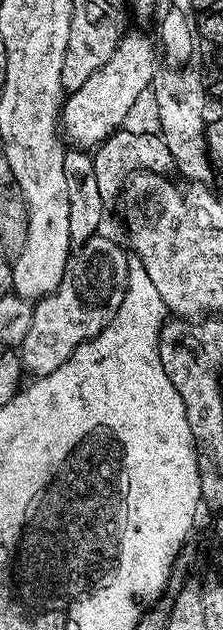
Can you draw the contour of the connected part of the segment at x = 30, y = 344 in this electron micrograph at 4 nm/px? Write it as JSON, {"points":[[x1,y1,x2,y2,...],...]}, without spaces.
{"points":[[96,235,80,244,71,254,71,258,65,263,65,275,61,275,61,283,47,297,41,297,34,302,33,324,29,326,29,332,25,334,25,339,21,346,21,365,32,374,32,378,38,379,48,377,61,363,81,347,89,339,93,339,110,321,115,318,117,311,121,307,121,299,125,299,127,290,127,259,128,254,123,253,119,245,114,245,109,238,104,235]]}

